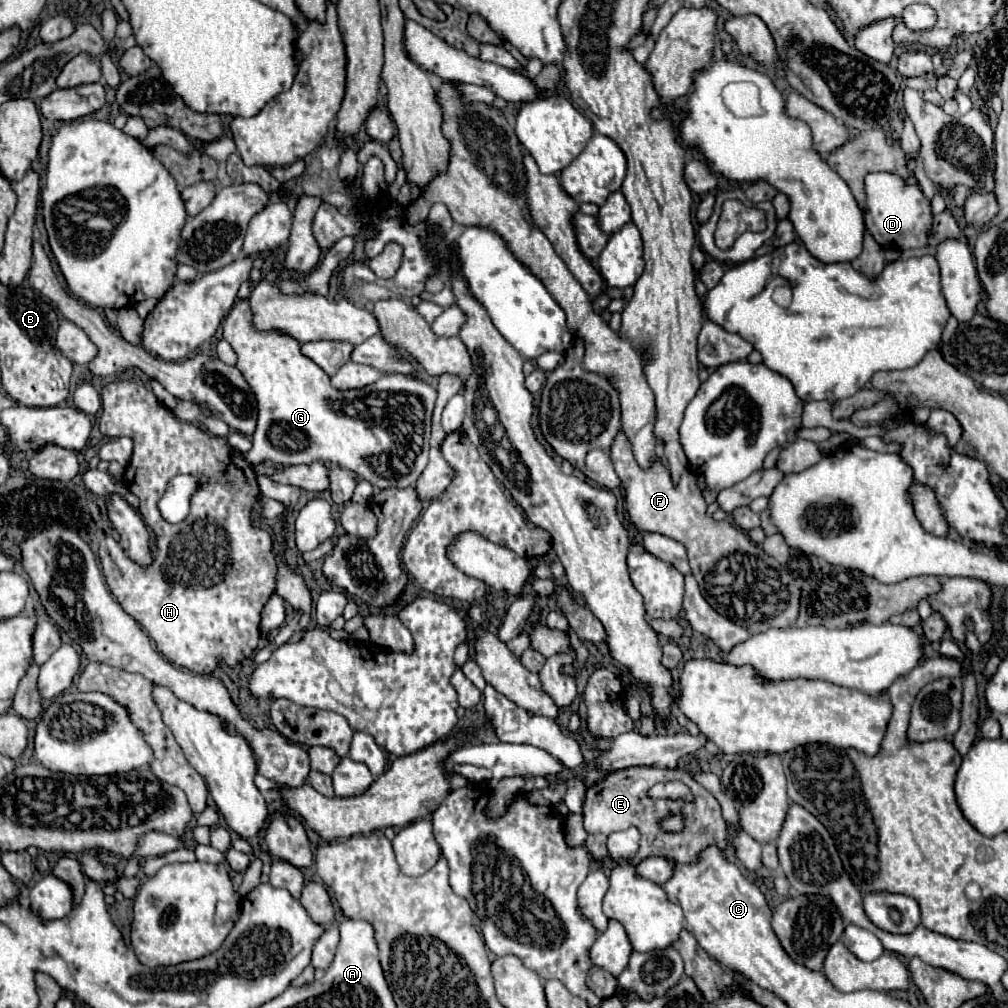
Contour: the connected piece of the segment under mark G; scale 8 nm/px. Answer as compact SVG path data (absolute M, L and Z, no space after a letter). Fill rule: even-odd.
M249 299L237 301L231 313L225 317L223 339L237 353L237 369L243 373L257 397L259 419L253 433L253 449L243 455L251 465L275 461L277 465L291 467L301 463L331 461L359 473L359 477L367 479L373 487L379 489L403 489L415 485L427 467L429 455L431 415L437 399L437 391L431 385L403 375L387 373L367 387L347 393L337 391L331 387L329 375L309 357L301 355L301 343L297 343L297 339L289 339L289 335L283 331L257 331L257 327L253 327L253 311L249 311Z

